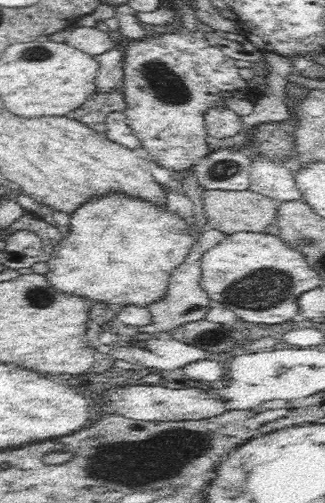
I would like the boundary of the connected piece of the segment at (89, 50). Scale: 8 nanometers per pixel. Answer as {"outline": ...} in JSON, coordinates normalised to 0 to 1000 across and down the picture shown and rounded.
{"outline":[[[228,52],[200,85],[292,113],[348,97],[363,82],[348,68],[332,68],[298,54]]]}

